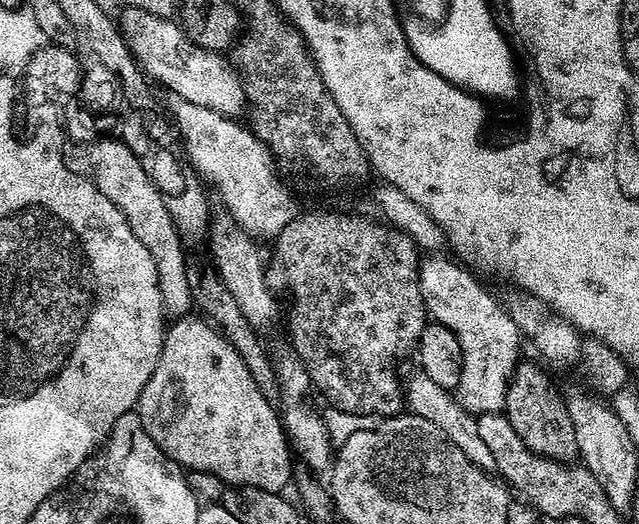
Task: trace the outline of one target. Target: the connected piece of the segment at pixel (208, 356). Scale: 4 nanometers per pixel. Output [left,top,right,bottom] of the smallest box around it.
[135,319,295,492]

